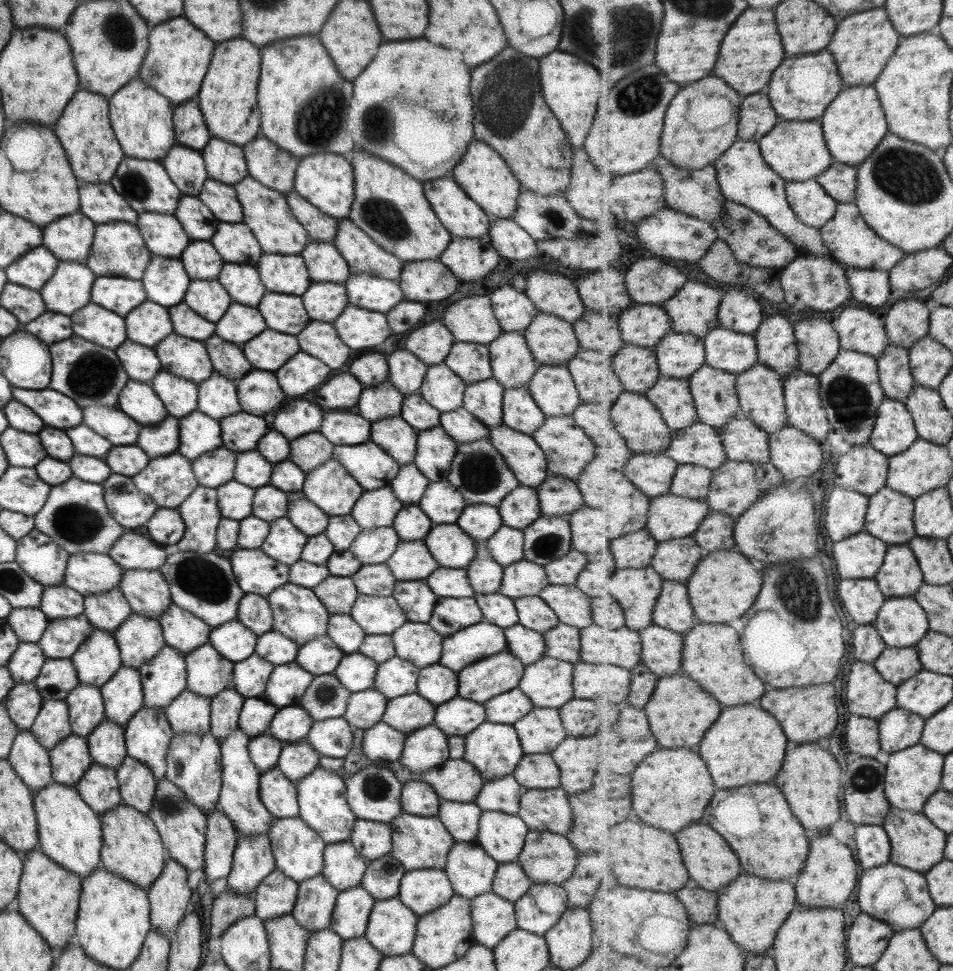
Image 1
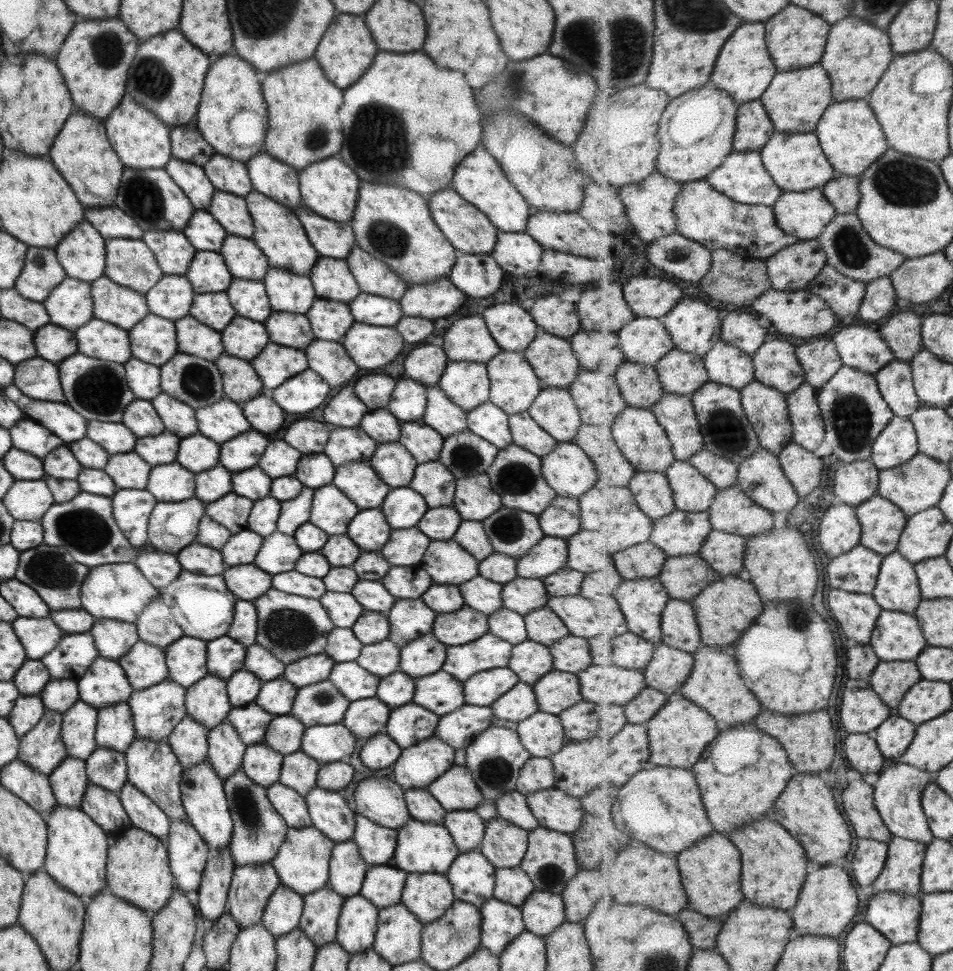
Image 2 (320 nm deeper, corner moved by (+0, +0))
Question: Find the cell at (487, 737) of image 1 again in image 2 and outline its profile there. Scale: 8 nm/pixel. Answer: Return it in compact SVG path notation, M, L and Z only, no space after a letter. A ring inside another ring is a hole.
M493 725L480 732L464 751L466 758L464 767L482 794L482 803L478 804L474 811L485 826L489 820L498 816L493 802L496 802L499 796L514 789L521 767L529 760L530 754L522 747L516 731Z

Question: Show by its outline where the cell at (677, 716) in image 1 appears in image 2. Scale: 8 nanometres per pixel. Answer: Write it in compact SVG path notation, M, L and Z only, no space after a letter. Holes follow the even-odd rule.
M680 692L670 695L670 702L647 723L647 726L651 751L650 764L687 769L691 769L699 762L707 747L717 739L721 731L718 721L707 709Z

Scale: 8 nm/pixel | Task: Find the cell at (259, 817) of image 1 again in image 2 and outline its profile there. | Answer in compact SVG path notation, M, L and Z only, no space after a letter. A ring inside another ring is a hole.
M238 768L223 781L222 789L232 822L232 837L228 849L234 860L234 866L270 862L283 844L288 826L285 825L285 822L268 801L266 787L261 787L249 780L242 769Z

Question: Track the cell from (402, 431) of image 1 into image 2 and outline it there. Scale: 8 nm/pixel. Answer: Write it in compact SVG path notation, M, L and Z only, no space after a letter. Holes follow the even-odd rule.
M379 442L368 465L392 489L408 486L418 464L398 442Z

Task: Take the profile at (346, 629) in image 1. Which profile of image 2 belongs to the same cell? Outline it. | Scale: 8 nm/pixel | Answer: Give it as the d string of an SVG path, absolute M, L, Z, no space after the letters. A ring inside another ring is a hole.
M333 627L327 633L324 653L335 663L353 662L359 656L361 648L363 645L354 637L350 628Z

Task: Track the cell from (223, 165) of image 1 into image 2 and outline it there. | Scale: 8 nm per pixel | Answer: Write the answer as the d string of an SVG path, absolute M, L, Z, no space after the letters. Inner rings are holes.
M214 153L202 166L205 176L215 191L227 192L237 197L247 197L252 190L245 163Z

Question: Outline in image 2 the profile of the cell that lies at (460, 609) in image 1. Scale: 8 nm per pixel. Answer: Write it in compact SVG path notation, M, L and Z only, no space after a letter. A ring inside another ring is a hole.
M463 606L459 611L436 614L431 633L447 646L467 644L488 632L487 616Z

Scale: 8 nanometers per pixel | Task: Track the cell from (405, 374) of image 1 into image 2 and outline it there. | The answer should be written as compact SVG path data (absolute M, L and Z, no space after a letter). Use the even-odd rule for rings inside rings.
M406 376L396 381L386 409L399 422L422 420L426 407L426 387Z

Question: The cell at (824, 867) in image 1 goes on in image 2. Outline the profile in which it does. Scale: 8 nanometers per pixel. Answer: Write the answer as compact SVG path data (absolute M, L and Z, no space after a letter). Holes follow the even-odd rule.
M840 863L813 867L808 877L802 894L799 897L798 905L791 912L794 920L793 933L796 936L831 936L837 938L849 922L857 916L859 910L859 898L857 890L853 886L851 876L841 867Z

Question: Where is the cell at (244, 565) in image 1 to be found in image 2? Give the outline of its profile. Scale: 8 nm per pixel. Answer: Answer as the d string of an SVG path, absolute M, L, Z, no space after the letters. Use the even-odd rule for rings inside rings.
M253 563L226 568L221 576L227 591L237 600L253 602L271 589L271 576L255 567Z

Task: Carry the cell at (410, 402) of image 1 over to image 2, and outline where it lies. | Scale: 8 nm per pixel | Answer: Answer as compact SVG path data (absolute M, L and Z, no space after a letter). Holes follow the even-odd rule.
M421 420L400 422L398 443L409 451L417 464L438 460L443 439Z

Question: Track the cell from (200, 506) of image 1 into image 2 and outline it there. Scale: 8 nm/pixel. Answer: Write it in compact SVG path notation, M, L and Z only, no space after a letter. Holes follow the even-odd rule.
M197 542L181 549L176 555L181 570L203 576L222 575L226 570L219 551Z

